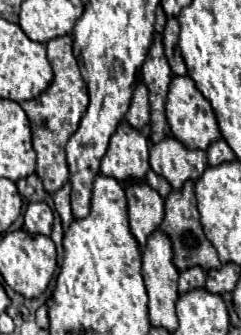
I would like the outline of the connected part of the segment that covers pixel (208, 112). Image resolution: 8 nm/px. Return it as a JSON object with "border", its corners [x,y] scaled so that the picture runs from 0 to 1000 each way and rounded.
{"border":[[[722,224],[689,284],[689,355],[714,385],[714,403],[788,445],[855,445],[880,421],[913,415],[913,385],[896,367],[888,325],[871,301],[813,266],[805,242],[780,224]]]}

